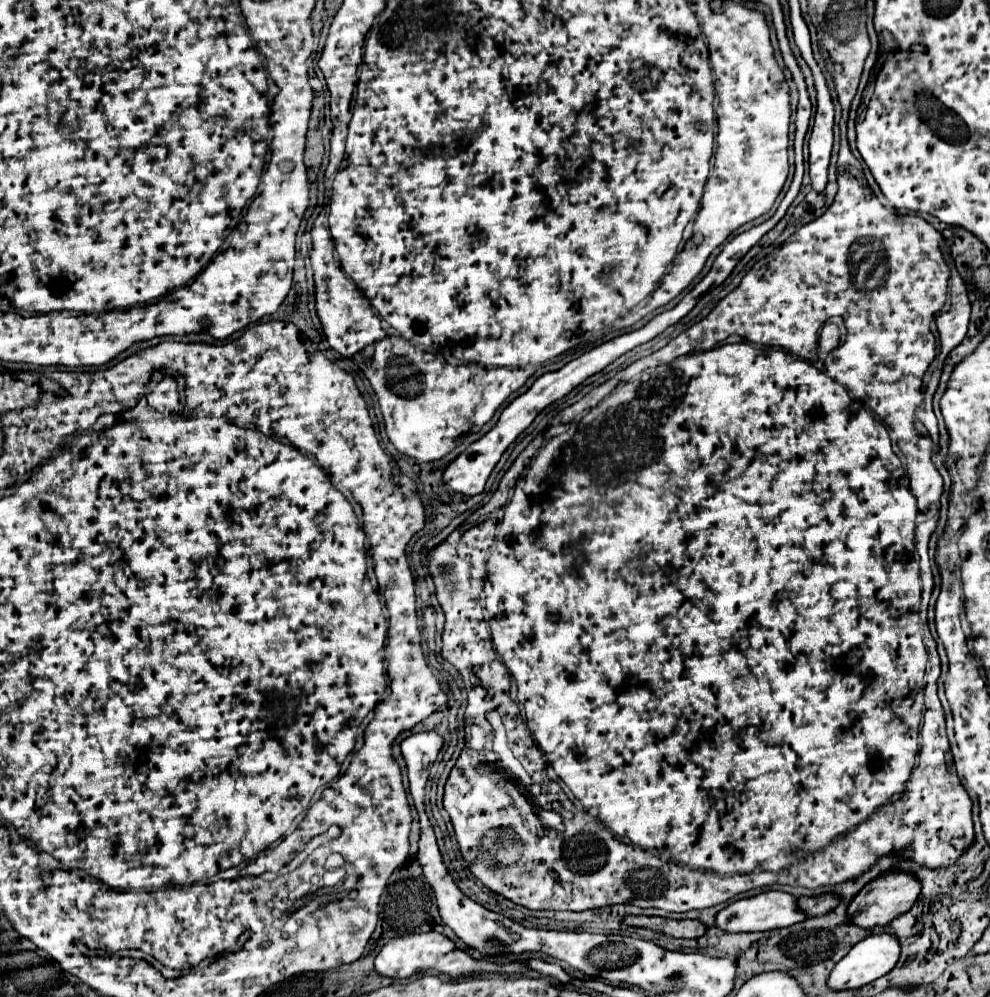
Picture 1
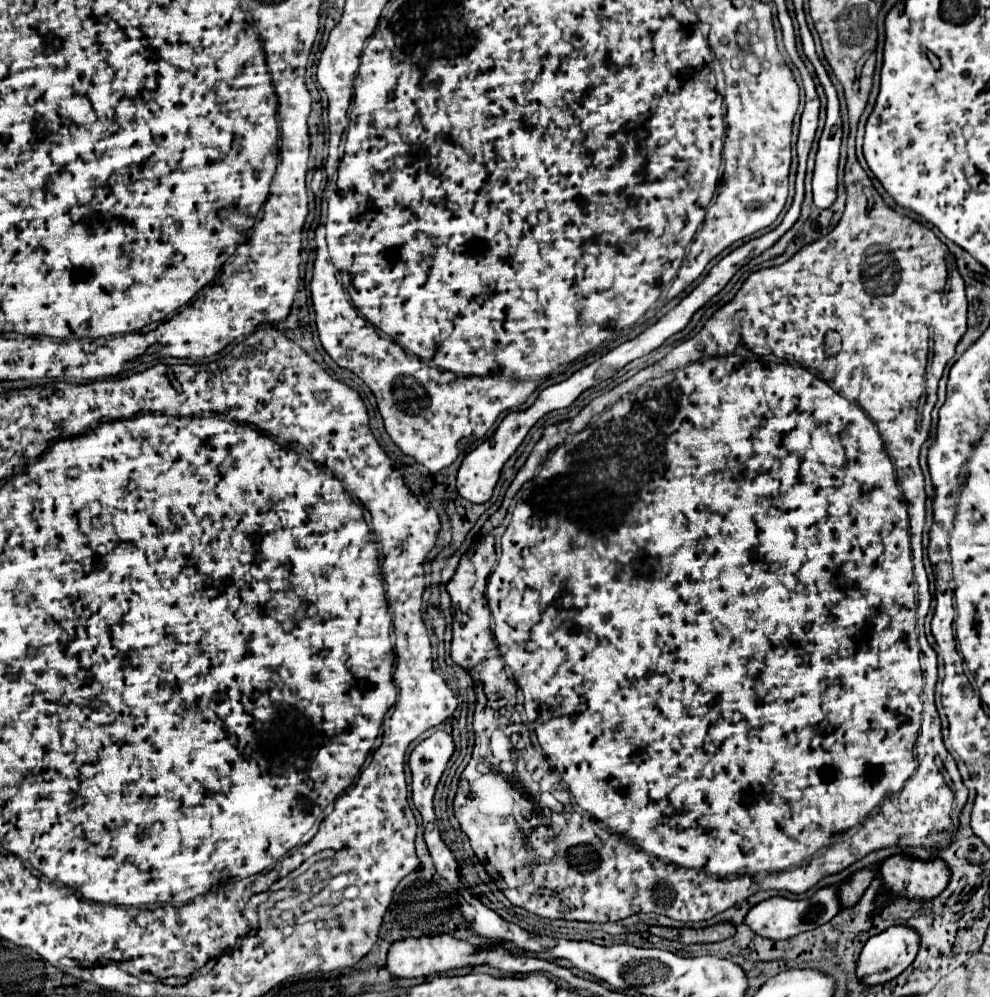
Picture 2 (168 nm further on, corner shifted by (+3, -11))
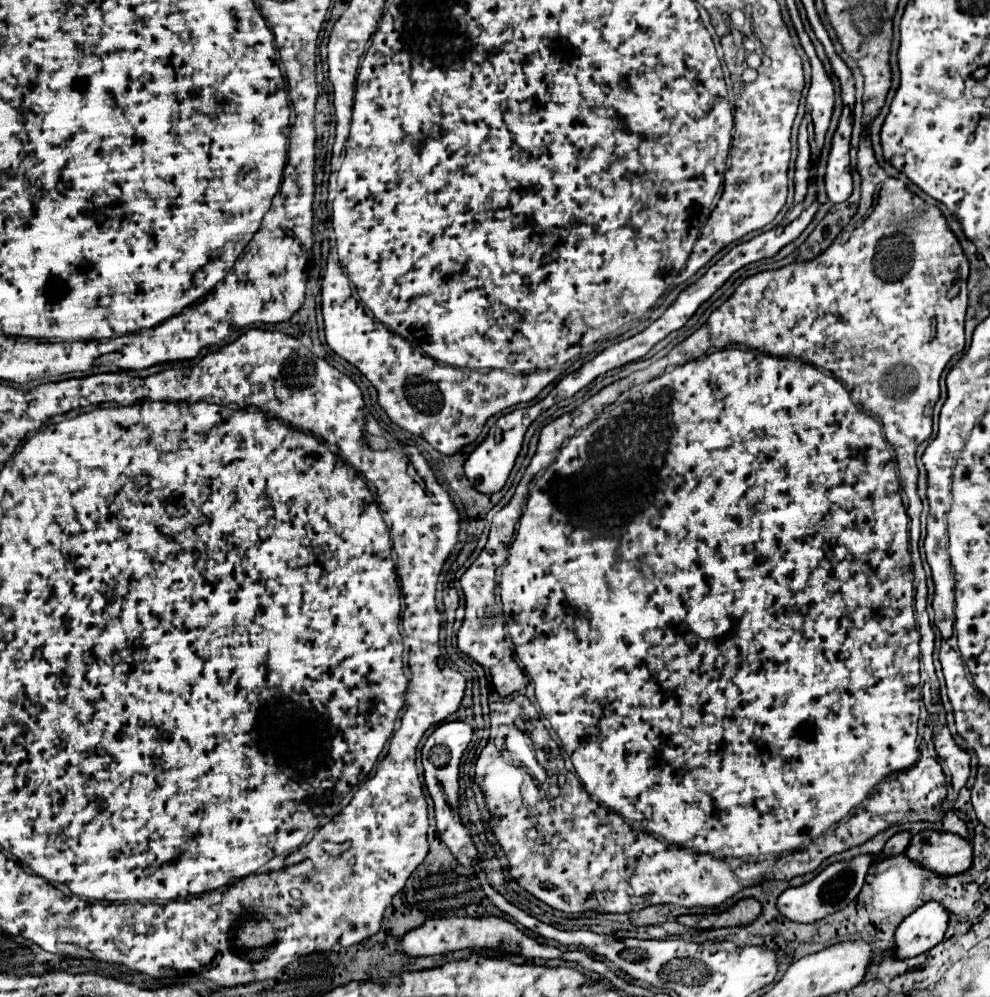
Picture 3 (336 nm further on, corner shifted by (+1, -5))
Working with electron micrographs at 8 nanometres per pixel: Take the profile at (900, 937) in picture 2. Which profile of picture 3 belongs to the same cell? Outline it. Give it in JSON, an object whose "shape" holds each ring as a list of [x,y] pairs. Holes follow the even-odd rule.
{"shape":[[[929,901],[913,911],[897,925],[893,933],[895,959],[903,961],[909,957],[917,957],[927,949],[935,947],[943,939],[947,921],[949,913],[935,901]]]}

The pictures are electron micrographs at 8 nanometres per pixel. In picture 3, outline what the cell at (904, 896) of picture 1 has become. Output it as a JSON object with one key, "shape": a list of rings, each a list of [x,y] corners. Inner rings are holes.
{"shape":[[[917,833],[905,849],[905,855],[913,863],[947,877],[963,873],[971,865],[971,845],[953,833]]]}

